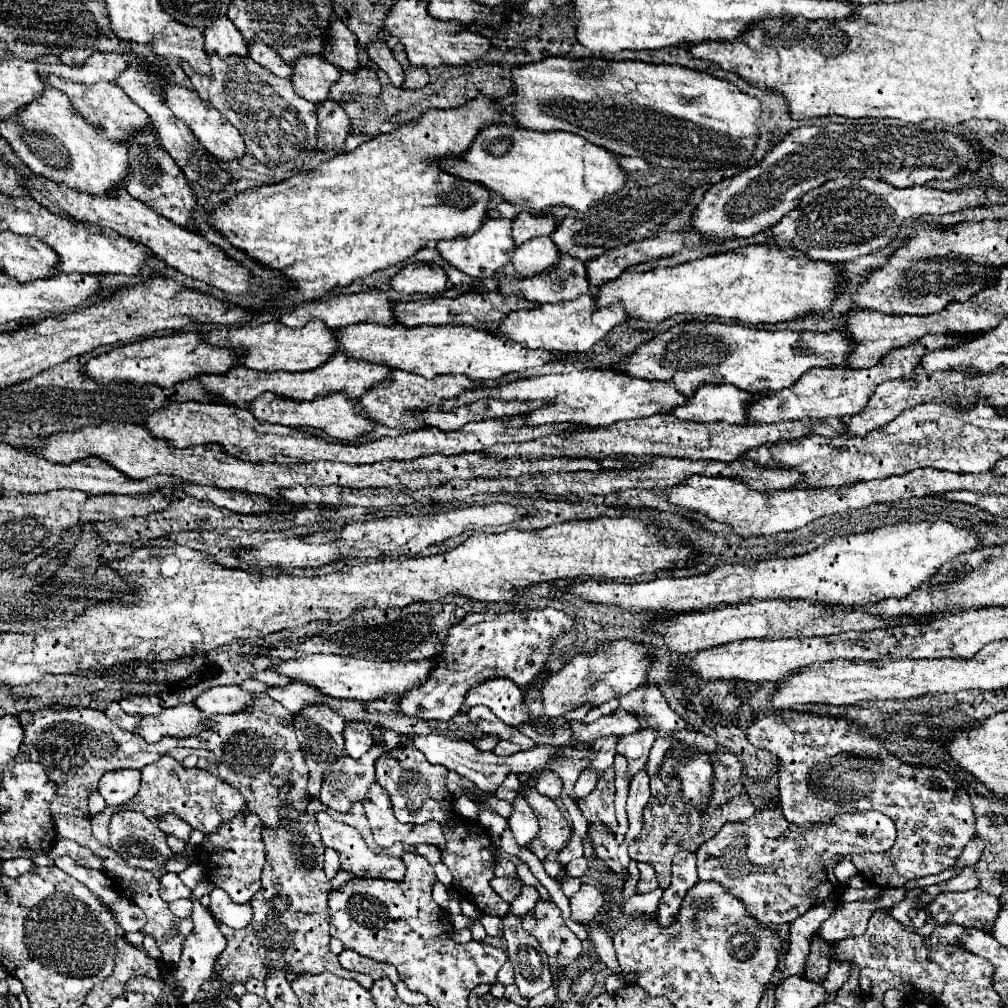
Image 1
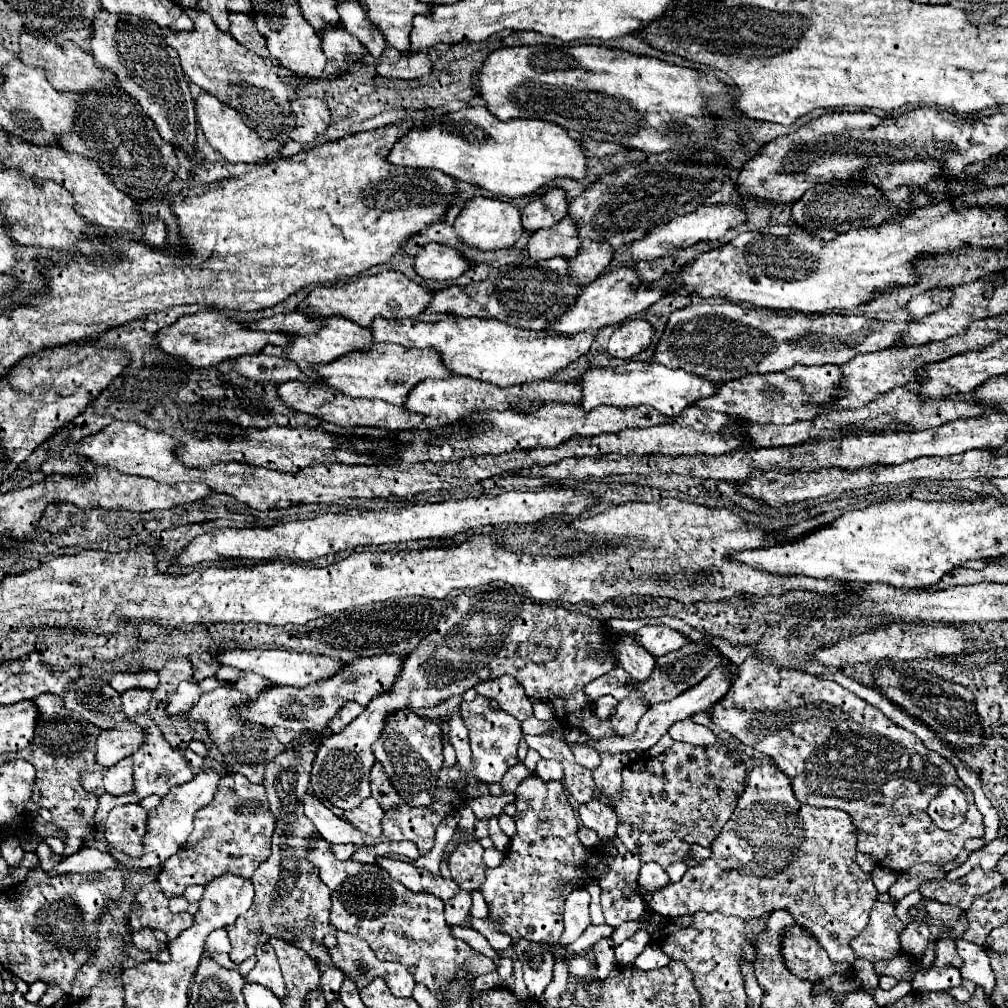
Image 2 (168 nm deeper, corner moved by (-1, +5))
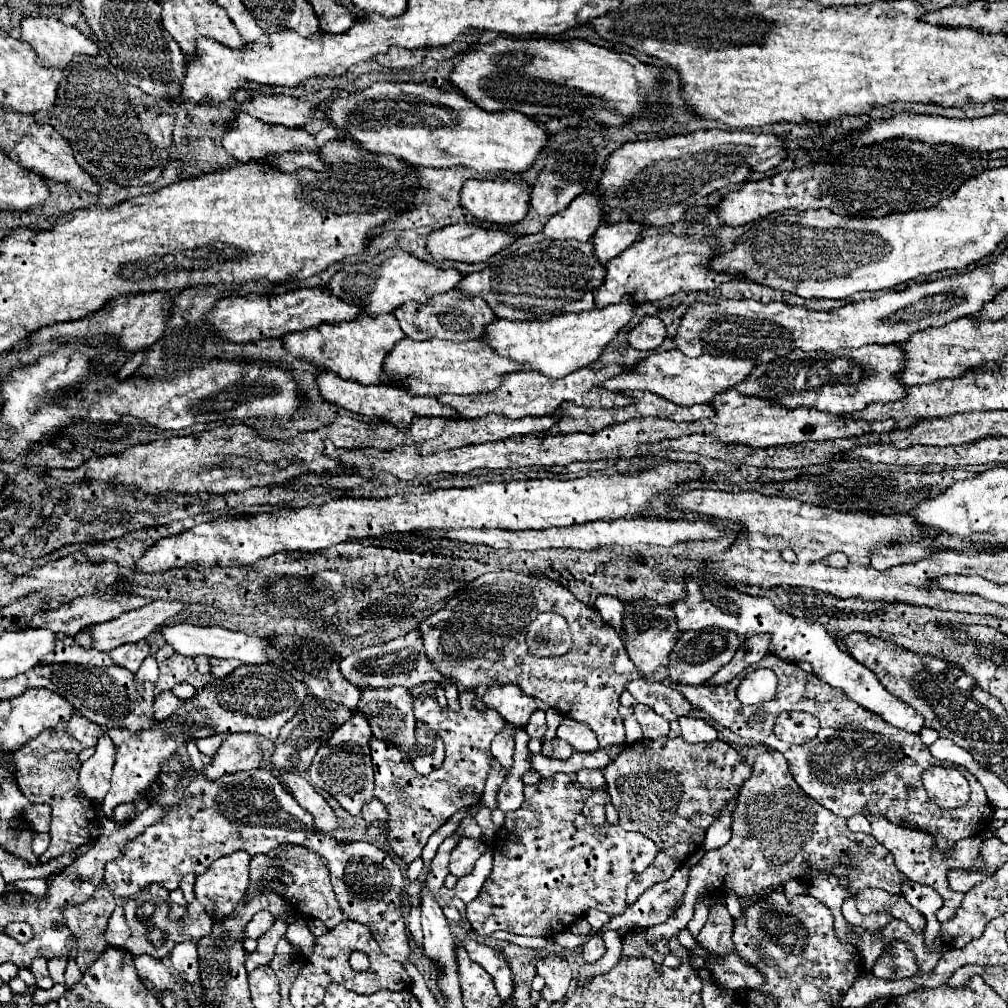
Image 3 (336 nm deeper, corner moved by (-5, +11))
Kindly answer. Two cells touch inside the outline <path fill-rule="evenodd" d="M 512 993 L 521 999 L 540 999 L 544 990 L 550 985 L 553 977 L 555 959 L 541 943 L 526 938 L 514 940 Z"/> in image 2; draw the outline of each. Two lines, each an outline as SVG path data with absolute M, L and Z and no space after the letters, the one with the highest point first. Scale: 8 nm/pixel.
M526 938L514 940L514 957L522 963L523 981L529 998L540 999L553 977L555 959L541 943Z
M514 959L513 961L514 986L511 988L511 991L512 993L514 993L514 995L516 995L516 997L521 999L527 999L529 998L529 994L523 981L522 963L521 961L519 961L519 959Z

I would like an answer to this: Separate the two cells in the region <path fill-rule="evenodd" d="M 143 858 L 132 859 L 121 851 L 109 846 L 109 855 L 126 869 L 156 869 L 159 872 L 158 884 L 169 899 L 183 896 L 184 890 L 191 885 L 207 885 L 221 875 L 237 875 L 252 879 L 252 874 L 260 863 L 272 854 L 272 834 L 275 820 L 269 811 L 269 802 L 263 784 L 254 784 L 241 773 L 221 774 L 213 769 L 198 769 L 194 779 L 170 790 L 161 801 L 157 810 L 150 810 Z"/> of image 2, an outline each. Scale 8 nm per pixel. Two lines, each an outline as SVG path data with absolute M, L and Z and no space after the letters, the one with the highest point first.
M198 769L197 775L194 779L184 783L184 786L176 786L170 790L167 796L161 801L161 804L157 807L157 810L150 810L148 816L148 828L146 841L144 847L146 848L143 858L132 859L127 855L121 854L121 851L109 846L109 855L115 856L115 861L119 865L125 866L126 869L144 869L144 870L158 870L159 866L167 861L172 855L176 855L176 852L180 850L183 843L188 840L188 836L194 830L194 818L197 815L197 811L200 811L202 807L212 801L216 793L219 781L222 774L213 769Z
M224 773L221 776L216 793L194 818L194 830L176 852L158 868L158 884L164 895L169 899L183 896L184 890L191 885L207 885L212 879L221 875L237 875L244 879L252 879L252 874L260 863L272 854L272 834L275 820L269 811L269 802L263 784L254 784L241 773Z

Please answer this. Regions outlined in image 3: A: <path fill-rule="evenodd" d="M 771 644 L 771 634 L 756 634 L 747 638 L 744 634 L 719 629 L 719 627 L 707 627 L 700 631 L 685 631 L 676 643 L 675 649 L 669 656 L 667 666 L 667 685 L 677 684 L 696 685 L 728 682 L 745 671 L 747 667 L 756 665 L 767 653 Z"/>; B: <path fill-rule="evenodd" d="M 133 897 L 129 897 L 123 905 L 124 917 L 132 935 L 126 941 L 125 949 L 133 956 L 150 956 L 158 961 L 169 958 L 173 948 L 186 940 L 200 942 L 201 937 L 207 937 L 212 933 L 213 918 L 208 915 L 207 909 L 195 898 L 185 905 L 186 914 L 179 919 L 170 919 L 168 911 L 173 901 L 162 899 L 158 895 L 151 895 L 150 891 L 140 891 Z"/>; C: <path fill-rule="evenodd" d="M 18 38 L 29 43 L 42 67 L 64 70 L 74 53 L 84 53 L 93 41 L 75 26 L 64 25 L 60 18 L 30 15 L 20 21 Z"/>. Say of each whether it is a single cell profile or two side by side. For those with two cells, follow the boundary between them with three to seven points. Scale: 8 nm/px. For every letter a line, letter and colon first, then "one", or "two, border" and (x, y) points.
A: two, border (747, 638), (736, 649), (728, 662), (707, 682)
B: one
C: one

